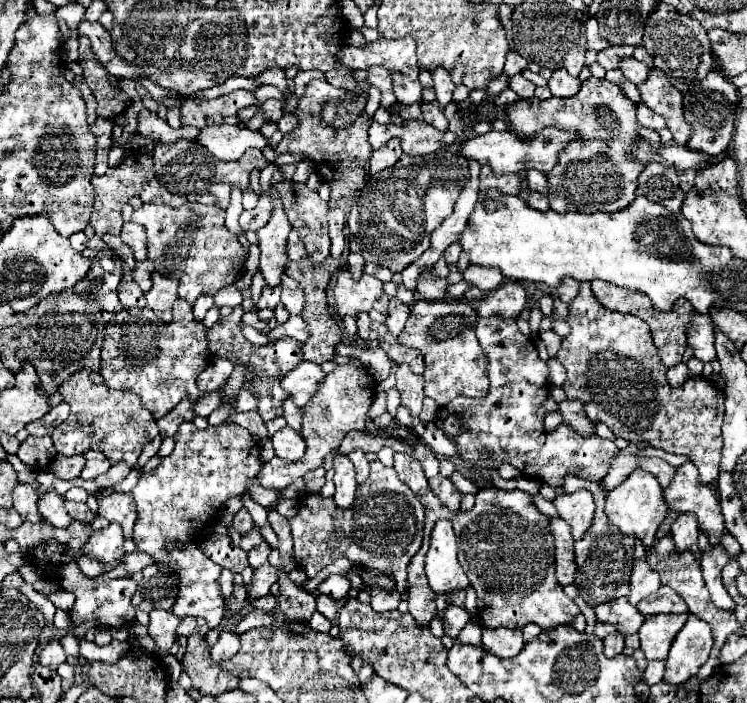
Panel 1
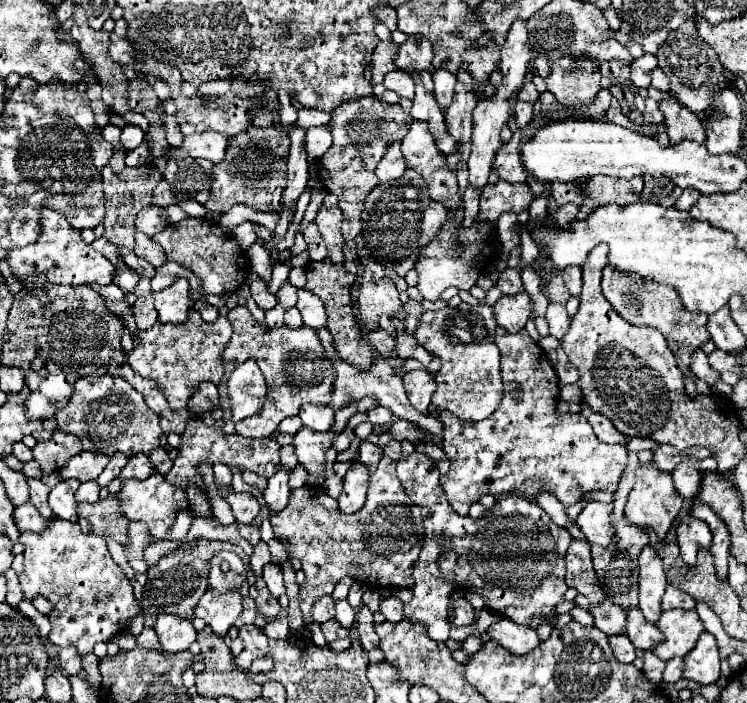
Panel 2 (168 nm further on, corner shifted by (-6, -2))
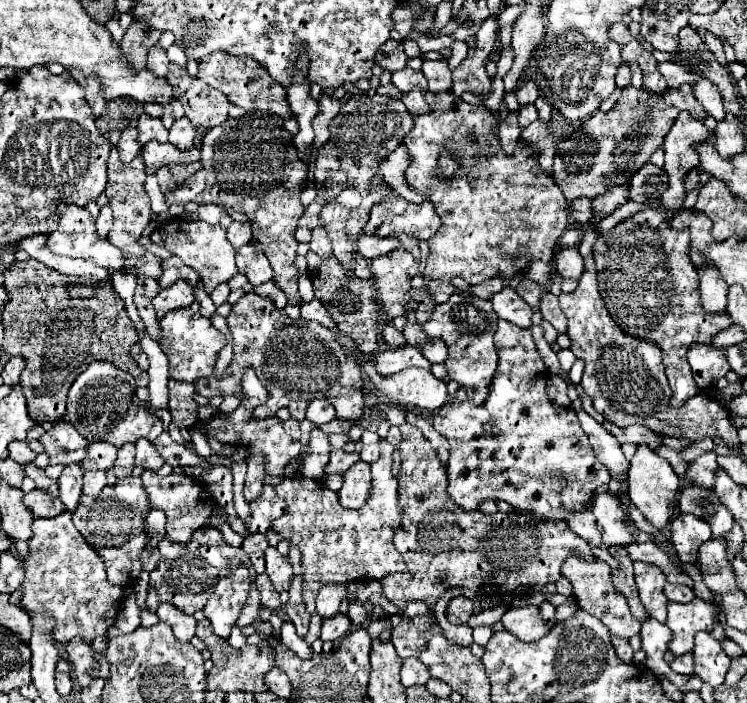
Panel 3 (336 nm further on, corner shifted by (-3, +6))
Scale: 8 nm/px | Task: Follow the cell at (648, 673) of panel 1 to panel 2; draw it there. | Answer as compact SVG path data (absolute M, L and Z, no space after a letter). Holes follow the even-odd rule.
M672 658L666 662L666 670L664 670L664 682L678 682L682 678L682 668L684 668L684 660L680 658Z

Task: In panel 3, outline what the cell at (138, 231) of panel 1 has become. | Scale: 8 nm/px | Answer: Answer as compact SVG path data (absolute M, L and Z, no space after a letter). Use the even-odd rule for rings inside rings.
M141 236L141 238L139 238L139 244L143 244L143 246L145 246L145 250L153 252L153 254L155 254L155 256L159 256L161 260L165 260L165 258L169 258L169 256L171 256L163 246L159 246L159 244L151 242L147 236Z

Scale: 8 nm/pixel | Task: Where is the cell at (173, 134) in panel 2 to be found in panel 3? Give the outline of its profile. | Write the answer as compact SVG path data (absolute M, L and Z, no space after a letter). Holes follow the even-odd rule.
M183 116L183 118L177 118L169 130L169 142L181 150L189 150L193 146L193 140L195 140L195 134L197 130L193 128L193 124L189 124L189 120Z

